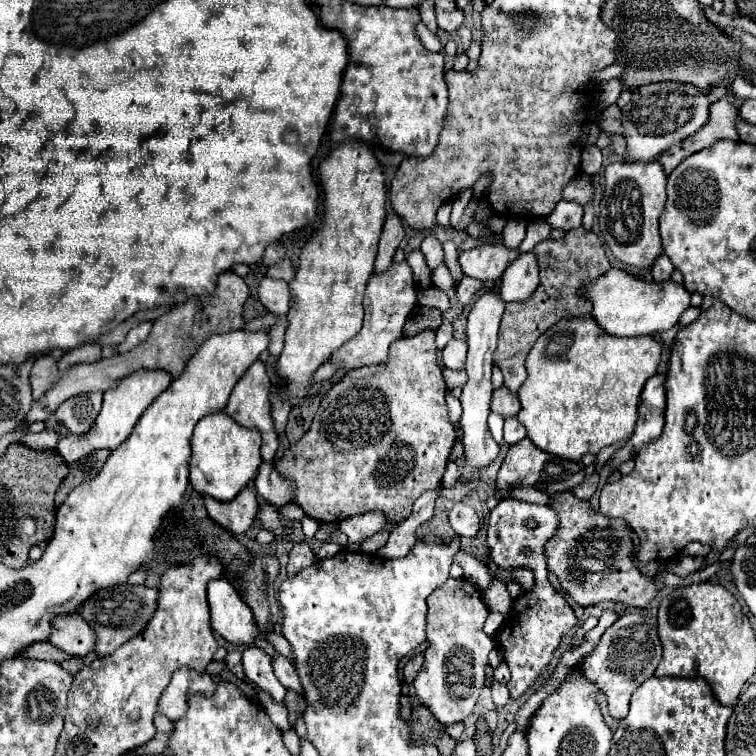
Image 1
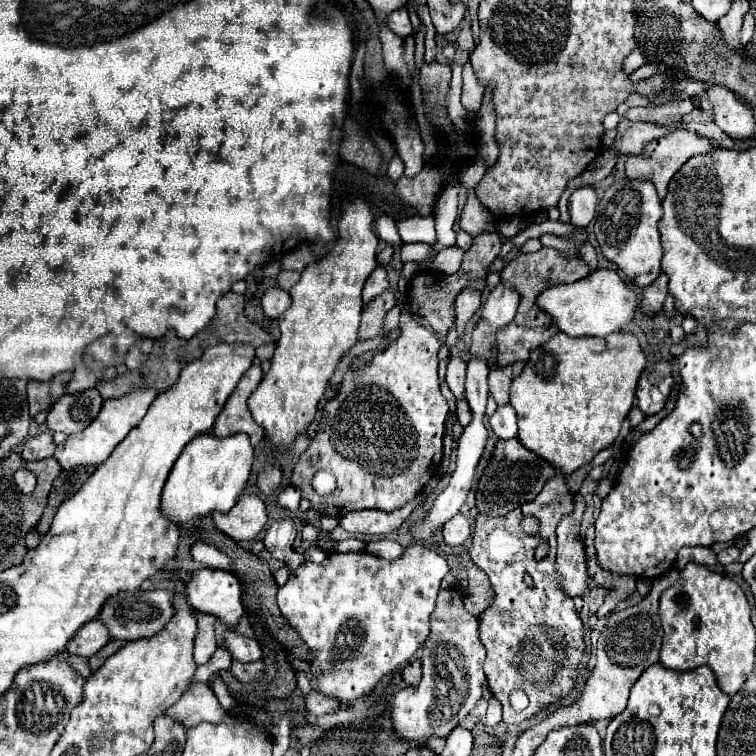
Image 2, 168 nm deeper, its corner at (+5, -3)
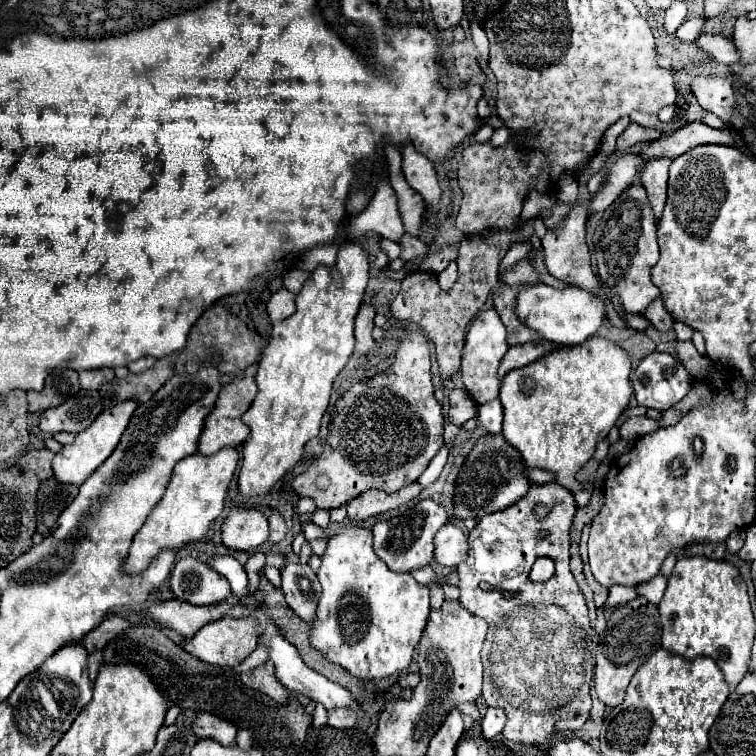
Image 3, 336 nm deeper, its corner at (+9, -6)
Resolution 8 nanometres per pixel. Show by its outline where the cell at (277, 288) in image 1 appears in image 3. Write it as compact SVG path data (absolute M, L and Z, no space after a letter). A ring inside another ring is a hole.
M286 288L278 290L276 294L272 294L270 302L268 302L268 316L272 322L280 322L280 320L286 320L288 316L294 314L296 310L296 302L294 302L294 294L288 292Z

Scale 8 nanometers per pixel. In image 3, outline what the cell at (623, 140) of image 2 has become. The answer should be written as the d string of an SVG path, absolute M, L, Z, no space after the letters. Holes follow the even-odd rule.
M702 122L686 124L684 128L642 146L640 154L642 154L642 158L676 158L676 156L680 156L680 154L684 154L690 148L700 146L700 144L726 144L726 146L736 144L736 148L750 154L744 144L734 142L730 132L710 128L710 126L702 124Z

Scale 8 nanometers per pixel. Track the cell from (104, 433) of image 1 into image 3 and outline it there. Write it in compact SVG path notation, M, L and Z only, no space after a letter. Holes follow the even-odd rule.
M126 400L126 402L116 404L114 408L104 410L104 412L94 420L94 424L92 424L90 428L82 430L82 432L76 436L74 444L62 446L62 450L60 450L60 452L54 456L54 460L52 460L54 478L56 478L58 482L66 482L66 484L80 486L80 484L112 454L112 450L116 448L116 444L118 444L122 432L126 430L126 426L128 426L128 422L130 422L130 416L132 416L132 412L136 410L136 406L138 406L136 402Z

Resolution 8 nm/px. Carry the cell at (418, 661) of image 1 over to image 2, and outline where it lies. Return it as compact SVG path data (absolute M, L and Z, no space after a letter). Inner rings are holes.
M412 661L402 669L402 679L406 685L418 685L422 679L422 665L420 661Z

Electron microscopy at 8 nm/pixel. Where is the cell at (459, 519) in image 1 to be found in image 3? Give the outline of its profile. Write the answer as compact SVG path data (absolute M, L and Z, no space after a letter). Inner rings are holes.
M446 522L438 530L438 534L434 536L434 546L434 558L442 566L456 568L468 554L468 538L454 522Z

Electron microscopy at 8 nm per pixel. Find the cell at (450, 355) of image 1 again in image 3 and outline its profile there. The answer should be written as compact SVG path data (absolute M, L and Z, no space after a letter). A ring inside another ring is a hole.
M454 388L448 396L448 420L456 426L462 426L466 420L476 416L478 404L462 388Z

